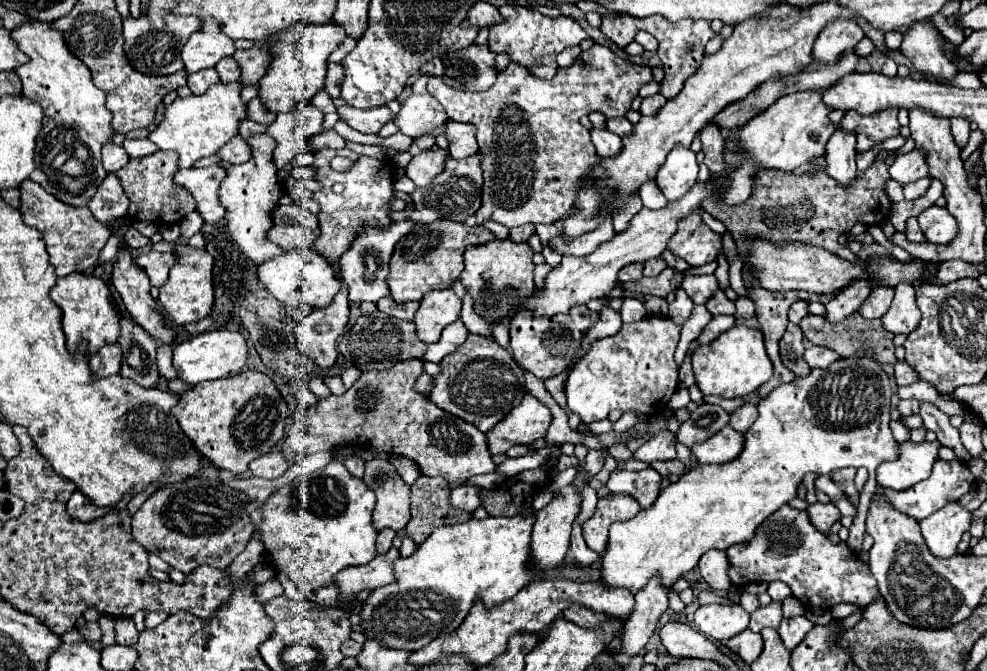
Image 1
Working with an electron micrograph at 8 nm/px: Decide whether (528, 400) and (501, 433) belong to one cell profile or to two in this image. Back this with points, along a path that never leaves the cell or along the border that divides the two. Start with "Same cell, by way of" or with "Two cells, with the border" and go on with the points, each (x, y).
Same cell, by way of (517, 419)

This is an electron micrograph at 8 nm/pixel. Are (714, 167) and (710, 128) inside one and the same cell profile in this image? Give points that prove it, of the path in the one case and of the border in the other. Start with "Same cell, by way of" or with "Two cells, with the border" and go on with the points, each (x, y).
Same cell, by way of (716, 148)

